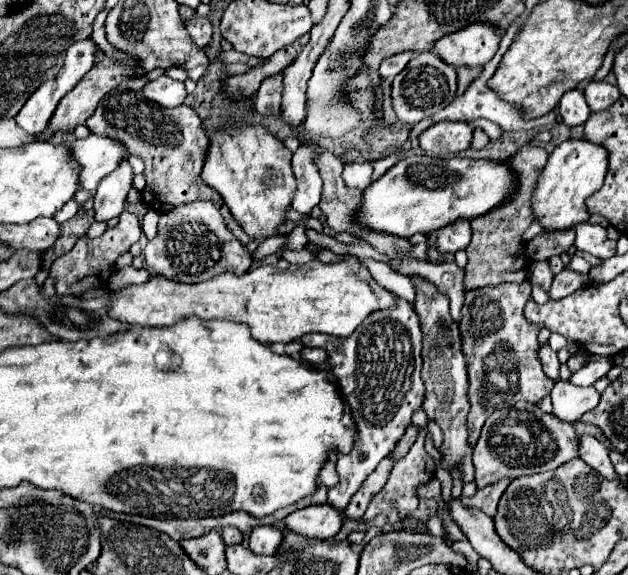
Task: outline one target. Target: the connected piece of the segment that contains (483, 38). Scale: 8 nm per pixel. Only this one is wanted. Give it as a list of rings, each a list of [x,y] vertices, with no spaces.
[[[471,24],[459,32],[435,40],[433,52],[445,62],[459,66],[483,66],[487,64],[499,46],[501,36],[489,24]]]

